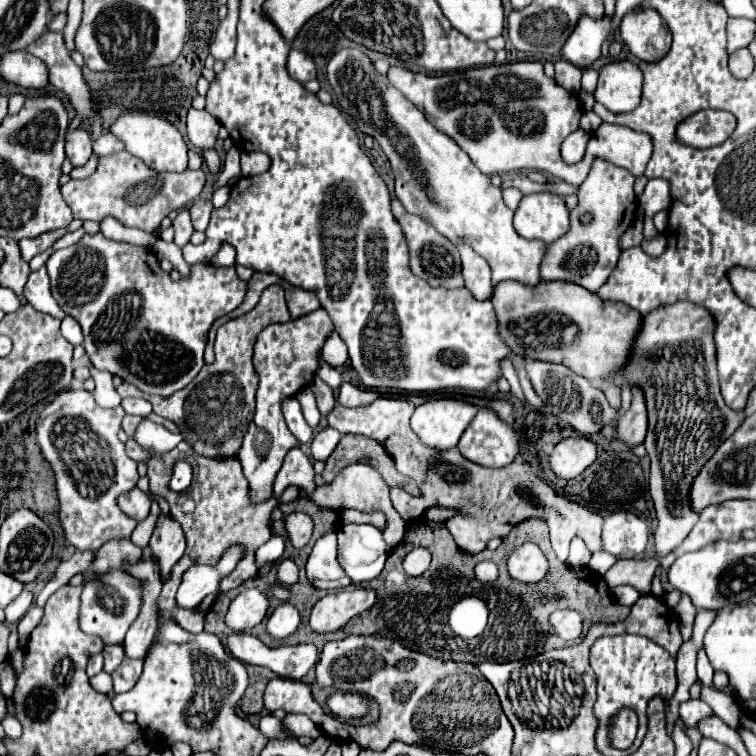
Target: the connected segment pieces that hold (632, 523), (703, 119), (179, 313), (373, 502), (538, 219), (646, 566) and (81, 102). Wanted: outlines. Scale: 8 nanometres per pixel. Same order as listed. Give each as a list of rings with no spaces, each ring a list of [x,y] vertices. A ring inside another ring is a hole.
[[[616,512],[604,520],[604,550],[618,558],[634,558],[644,552],[650,530],[632,512]]]
[[[702,110],[678,124],[676,140],[692,148],[705,149],[722,144],[734,130],[736,120],[724,110]]]
[[[102,232],[84,234],[78,244],[56,250],[48,258],[46,268],[52,282],[52,296],[56,298],[60,308],[64,308],[64,312],[76,318],[82,326],[84,348],[92,364],[98,370],[108,370],[110,374],[120,376],[124,382],[138,386],[142,392],[160,396],[182,390],[202,370],[202,354],[210,326],[220,316],[236,310],[244,302],[248,288],[248,284],[240,280],[232,266],[218,268],[210,262],[190,266],[190,274],[174,282],[160,268],[160,262],[150,248],[108,240]]]
[[[356,463],[345,467],[344,470],[336,476],[336,480],[334,480],[332,484],[328,484],[328,486],[318,486],[318,488],[314,490],[314,494],[308,496],[308,498],[312,498],[316,504],[320,504],[320,506],[324,506],[324,508],[334,508],[334,510],[338,510],[340,506],[344,506],[344,508],[356,508],[356,510],[360,510],[360,512],[384,512],[384,516],[386,516],[386,526],[384,526],[384,530],[382,530],[382,536],[384,536],[384,542],[386,542],[390,548],[394,548],[394,546],[400,542],[402,534],[404,534],[404,520],[400,518],[400,514],[394,510],[394,506],[392,506],[392,502],[390,502],[388,486],[386,486],[384,478],[370,465]]]
[[[540,192],[522,198],[514,214],[516,232],[524,238],[538,238],[552,244],[570,228],[570,210],[562,196]]]
[[[676,302],[670,306],[662,306],[658,310],[652,310],[644,316],[644,326],[640,332],[638,344],[632,348],[632,358],[628,360],[628,366],[622,374],[616,376],[616,384],[638,384],[644,388],[646,406],[648,406],[648,434],[646,434],[646,452],[652,462],[650,466],[650,496],[654,500],[656,516],[658,516],[658,528],[656,528],[656,554],[642,562],[624,562],[614,564],[606,574],[604,580],[610,588],[620,584],[636,586],[640,594],[650,594],[650,578],[656,574],[660,558],[670,554],[674,548],[678,548],[694,524],[698,522],[698,514],[692,512],[690,506],[690,488],[694,478],[700,474],[708,458],[718,450],[720,442],[724,442],[744,420],[742,414],[732,412],[724,400],[720,398],[720,378],[718,378],[718,366],[716,366],[716,344],[714,344],[714,328],[716,320],[712,318],[708,310],[694,302]]]
[[[62,32],[42,34],[38,42],[28,46],[28,52],[46,62],[50,72],[50,84],[68,96],[76,114],[74,122],[69,124],[69,132],[76,130],[84,120],[98,114],[92,104],[92,96],[88,92],[90,88],[84,80],[82,68],[78,68],[70,58],[62,40]]]

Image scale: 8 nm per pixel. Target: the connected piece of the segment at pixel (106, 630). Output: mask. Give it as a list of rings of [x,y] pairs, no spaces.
[[[112,570],[104,576],[86,580],[80,606],[80,630],[102,638],[104,644],[120,644],[120,640],[124,640],[128,628],[140,614],[144,592],[142,584],[144,582],[138,582],[134,576],[128,576],[120,570]]]

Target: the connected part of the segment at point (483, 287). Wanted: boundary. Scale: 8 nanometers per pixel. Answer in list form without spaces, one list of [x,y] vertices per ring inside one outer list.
[[[458,246],[462,256],[462,278],[466,288],[478,298],[486,300],[492,294],[492,280],[490,280],[490,266],[484,258],[480,258],[470,246]]]

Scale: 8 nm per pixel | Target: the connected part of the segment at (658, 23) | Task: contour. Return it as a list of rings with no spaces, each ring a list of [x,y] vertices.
[[[640,8],[622,18],[620,36],[630,52],[644,62],[656,62],[670,50],[670,30],[656,10]]]

